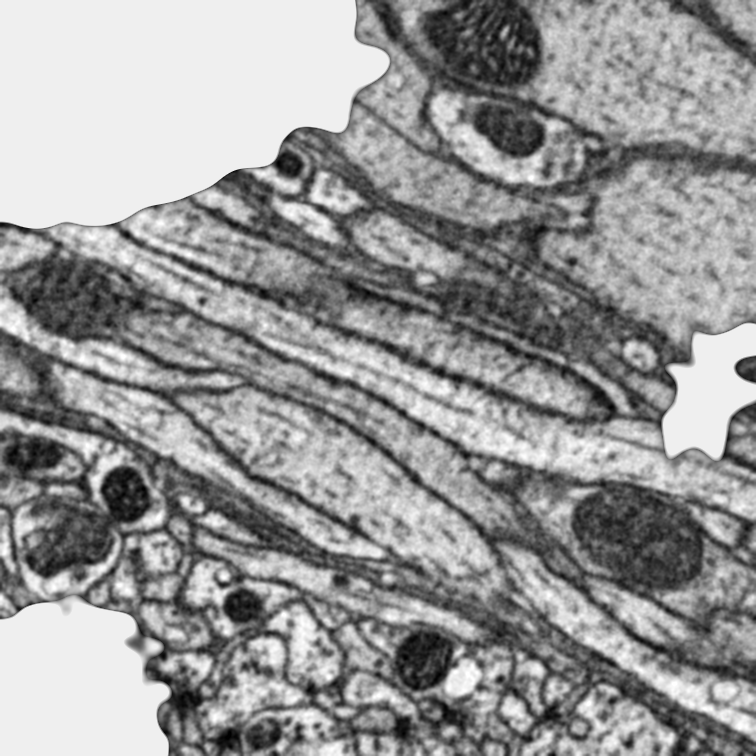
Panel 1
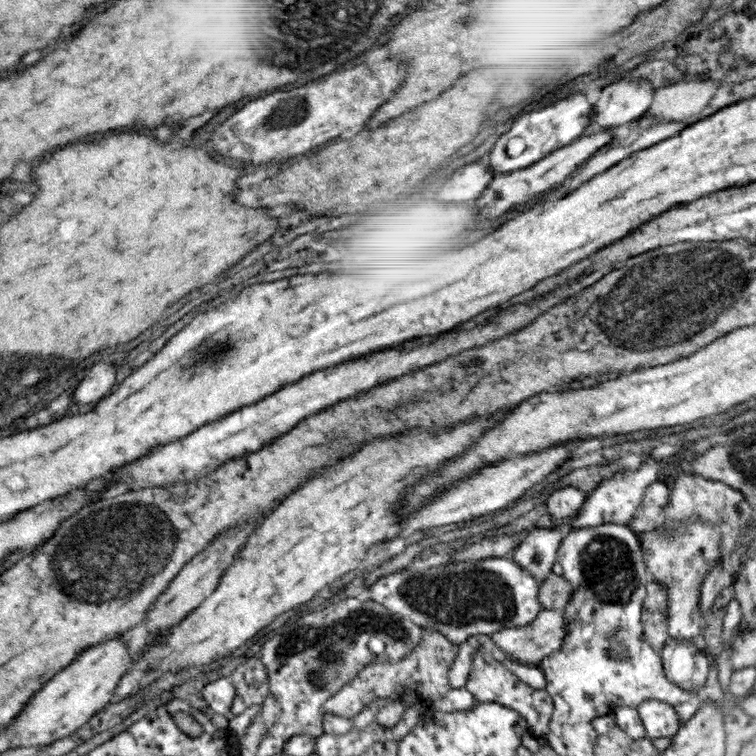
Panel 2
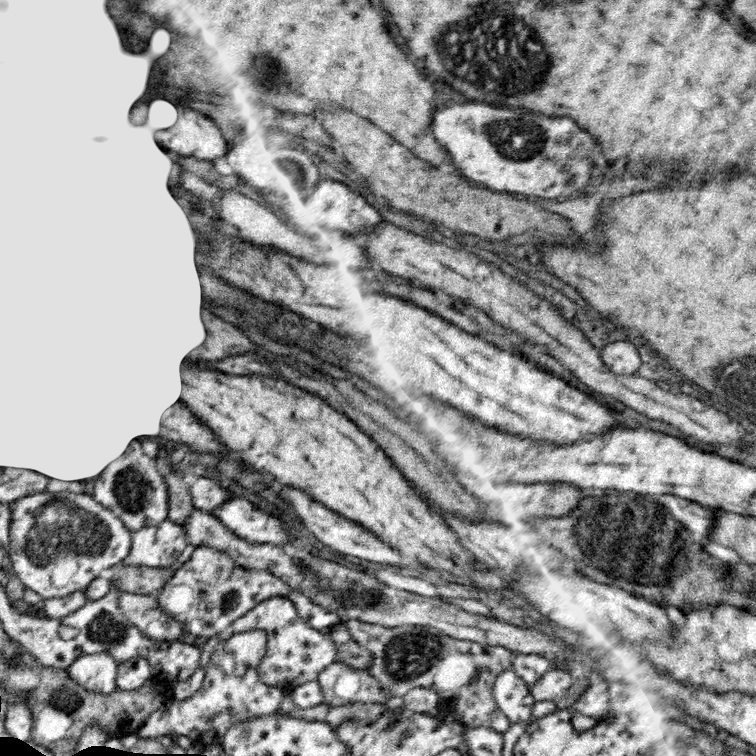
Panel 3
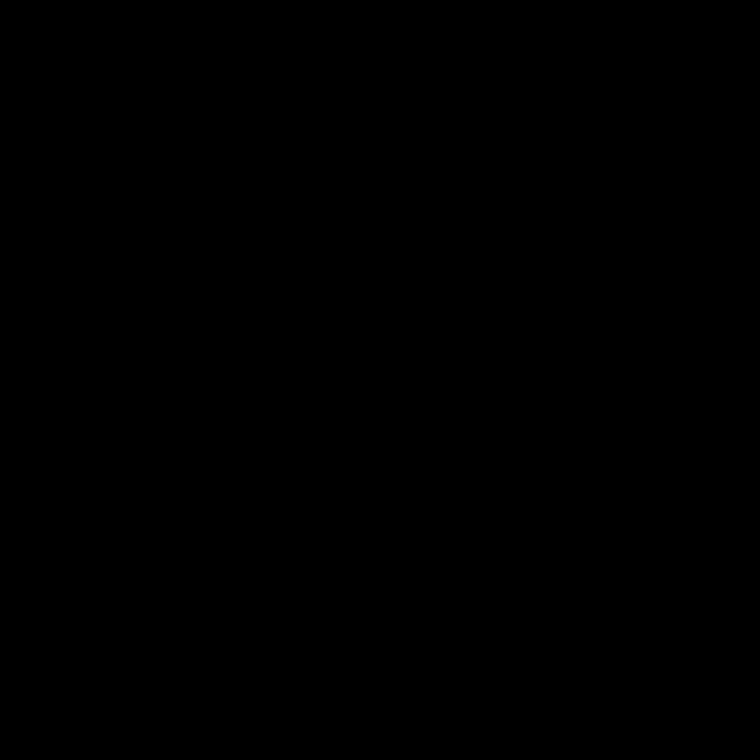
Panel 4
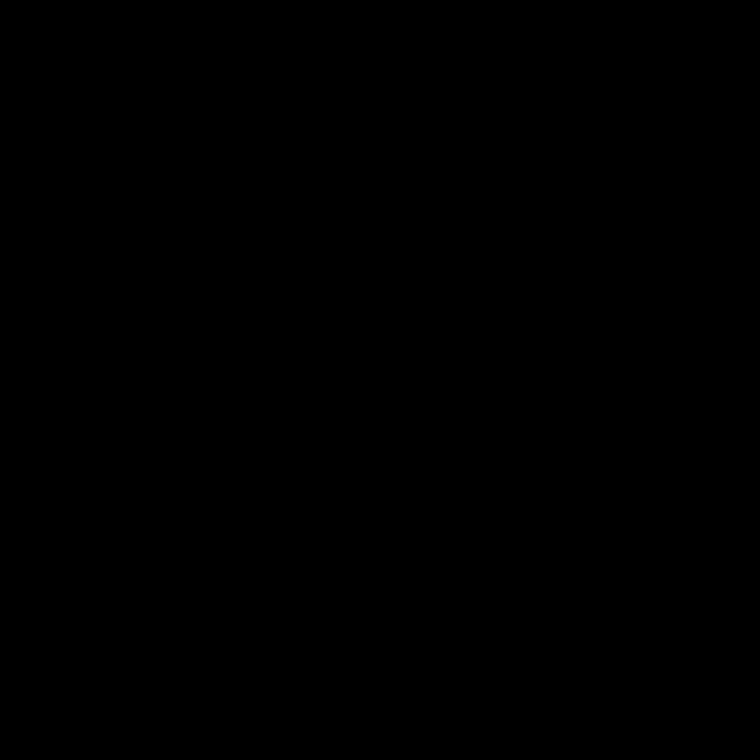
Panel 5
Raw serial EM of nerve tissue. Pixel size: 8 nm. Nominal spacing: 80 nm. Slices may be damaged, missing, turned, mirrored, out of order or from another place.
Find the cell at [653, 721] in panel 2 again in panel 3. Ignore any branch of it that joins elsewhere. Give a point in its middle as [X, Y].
[98, 673]

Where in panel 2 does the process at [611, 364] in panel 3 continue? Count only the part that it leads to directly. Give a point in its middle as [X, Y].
[101, 379]

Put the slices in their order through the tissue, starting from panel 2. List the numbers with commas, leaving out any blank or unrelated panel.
2, 1, 3

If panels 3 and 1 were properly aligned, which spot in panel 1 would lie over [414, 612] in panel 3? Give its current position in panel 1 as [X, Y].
[422, 615]

